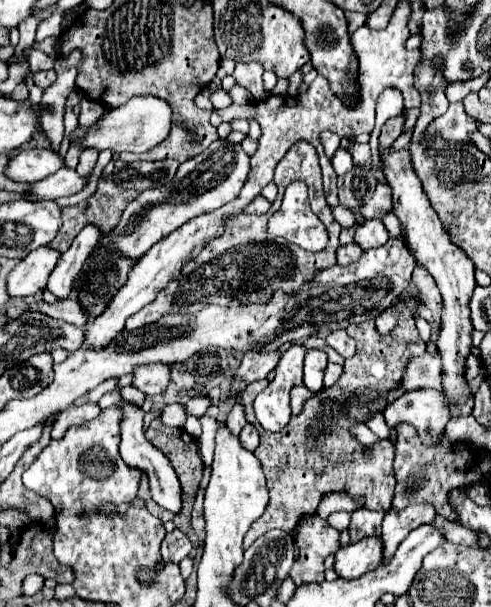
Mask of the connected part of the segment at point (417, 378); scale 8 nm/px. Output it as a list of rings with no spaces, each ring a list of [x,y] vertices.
[[[425,353],[423,357],[413,357],[407,367],[407,375],[403,379],[403,391],[389,393],[389,401],[401,397],[405,391],[421,389],[421,387],[433,387],[441,391],[441,359],[439,355]]]

